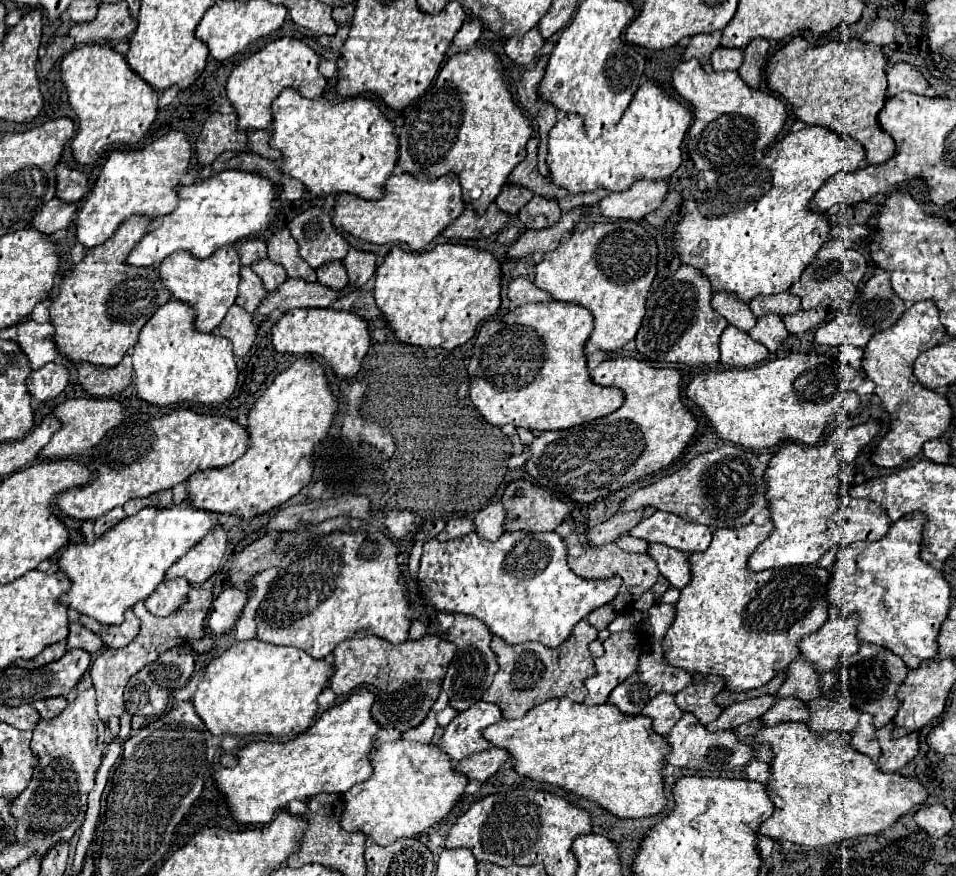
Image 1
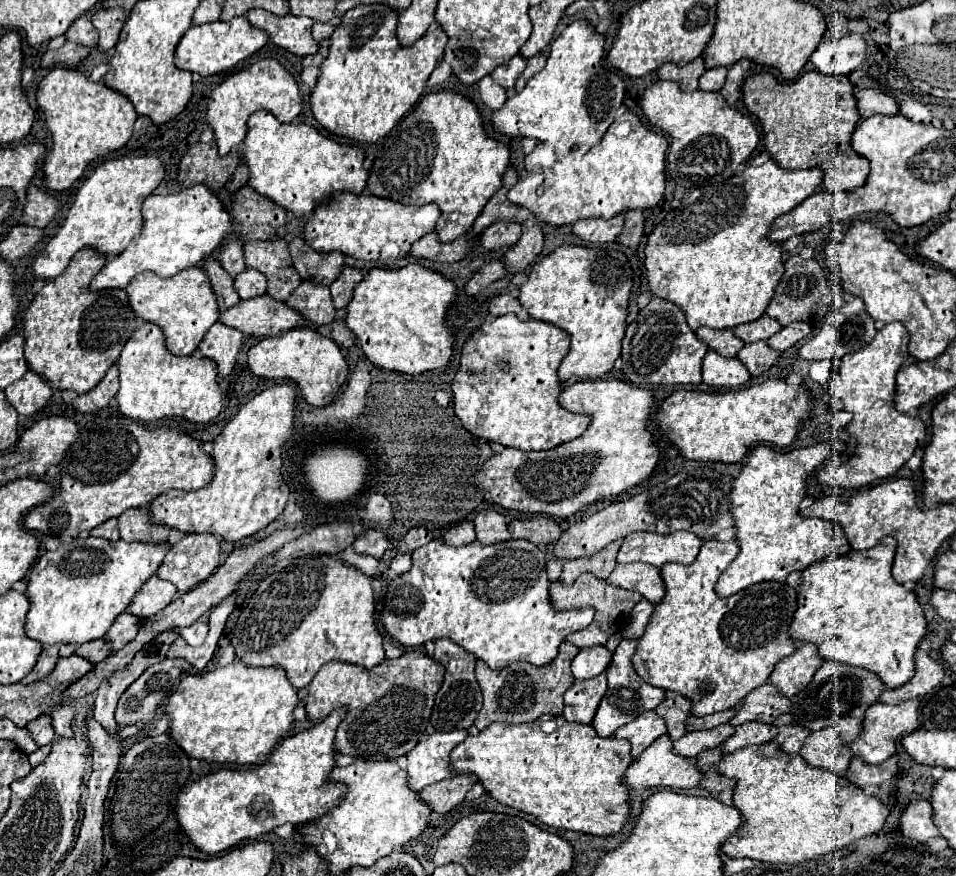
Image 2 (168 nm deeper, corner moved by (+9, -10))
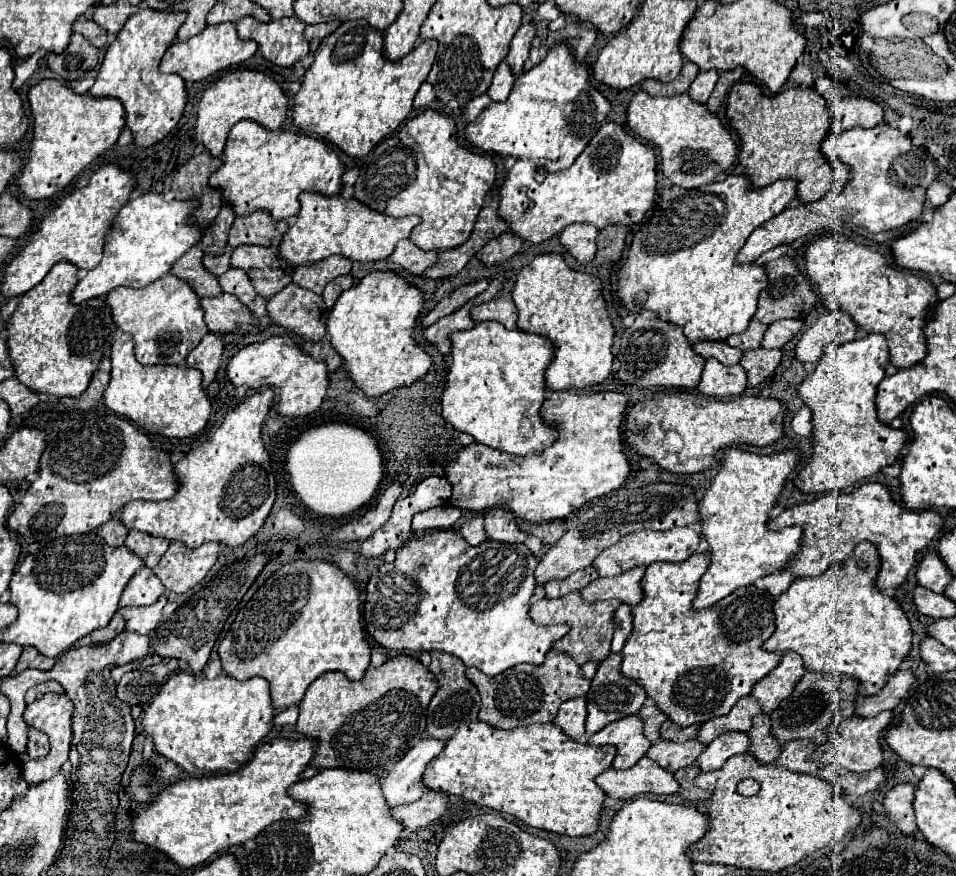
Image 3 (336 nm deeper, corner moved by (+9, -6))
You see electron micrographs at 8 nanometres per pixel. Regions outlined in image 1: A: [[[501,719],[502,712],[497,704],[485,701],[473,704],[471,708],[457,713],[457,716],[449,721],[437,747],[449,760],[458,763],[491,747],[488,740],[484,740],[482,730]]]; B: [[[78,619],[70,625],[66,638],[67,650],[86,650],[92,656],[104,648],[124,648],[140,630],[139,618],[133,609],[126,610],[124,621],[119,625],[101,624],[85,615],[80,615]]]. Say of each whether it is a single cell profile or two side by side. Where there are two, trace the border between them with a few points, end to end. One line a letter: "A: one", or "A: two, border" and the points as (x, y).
A: one
B: two, border (79, 621), (94, 631), (102, 639), (105, 647)

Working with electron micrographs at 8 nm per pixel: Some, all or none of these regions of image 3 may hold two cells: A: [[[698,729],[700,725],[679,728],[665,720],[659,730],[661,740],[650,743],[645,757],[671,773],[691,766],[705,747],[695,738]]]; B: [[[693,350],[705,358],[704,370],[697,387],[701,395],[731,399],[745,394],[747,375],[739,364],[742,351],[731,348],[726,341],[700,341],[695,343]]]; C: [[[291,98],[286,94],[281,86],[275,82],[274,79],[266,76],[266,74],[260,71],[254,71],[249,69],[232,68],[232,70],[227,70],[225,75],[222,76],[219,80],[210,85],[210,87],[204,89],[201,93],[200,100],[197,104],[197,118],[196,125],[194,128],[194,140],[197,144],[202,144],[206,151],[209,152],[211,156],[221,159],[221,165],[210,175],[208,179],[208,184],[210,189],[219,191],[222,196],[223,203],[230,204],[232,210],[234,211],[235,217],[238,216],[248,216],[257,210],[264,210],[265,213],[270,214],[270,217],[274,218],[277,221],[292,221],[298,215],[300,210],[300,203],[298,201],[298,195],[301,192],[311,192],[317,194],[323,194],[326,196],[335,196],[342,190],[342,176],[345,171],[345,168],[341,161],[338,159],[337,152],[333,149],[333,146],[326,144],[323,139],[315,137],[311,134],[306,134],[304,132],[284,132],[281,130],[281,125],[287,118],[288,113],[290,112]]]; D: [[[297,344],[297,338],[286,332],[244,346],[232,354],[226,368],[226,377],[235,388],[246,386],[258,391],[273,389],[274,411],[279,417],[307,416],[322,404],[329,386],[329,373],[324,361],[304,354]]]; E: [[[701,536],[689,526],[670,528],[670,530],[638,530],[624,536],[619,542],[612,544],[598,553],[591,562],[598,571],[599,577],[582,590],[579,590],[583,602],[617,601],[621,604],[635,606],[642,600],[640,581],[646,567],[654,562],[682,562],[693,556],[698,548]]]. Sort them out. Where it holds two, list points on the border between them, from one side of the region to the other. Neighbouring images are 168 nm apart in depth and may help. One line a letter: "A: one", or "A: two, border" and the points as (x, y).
A: two, border (694, 738), (691, 737), (683, 742), (661, 739)
B: two, border (705, 359), (707, 357), (714, 357), (724, 365), (738, 364)
C: two, border (280, 129), (267, 129), (251, 119), (241, 119), (227, 132), (220, 157)
D: one
E: two, border (645, 567), (637, 565), (610, 577), (599, 577)

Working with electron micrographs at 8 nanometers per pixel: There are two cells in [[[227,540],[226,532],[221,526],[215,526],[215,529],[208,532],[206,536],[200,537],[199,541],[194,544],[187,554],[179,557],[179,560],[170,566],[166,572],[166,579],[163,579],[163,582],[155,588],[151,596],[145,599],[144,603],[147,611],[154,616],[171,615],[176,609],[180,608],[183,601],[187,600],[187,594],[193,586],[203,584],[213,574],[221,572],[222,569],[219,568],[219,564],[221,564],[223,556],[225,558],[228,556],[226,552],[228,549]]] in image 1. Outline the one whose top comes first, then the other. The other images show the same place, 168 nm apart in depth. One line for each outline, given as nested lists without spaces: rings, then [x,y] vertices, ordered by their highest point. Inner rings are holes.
[[[215,526],[206,536],[200,537],[187,554],[179,557],[179,560],[170,566],[166,572],[166,579],[181,577],[192,586],[203,584],[213,574],[221,572],[219,564],[223,556],[228,556],[227,540],[224,528]]]
[[[181,577],[173,579],[163,579],[163,582],[155,588],[149,598],[144,603],[147,611],[154,616],[169,616],[180,604],[187,600],[187,594],[193,586]]]

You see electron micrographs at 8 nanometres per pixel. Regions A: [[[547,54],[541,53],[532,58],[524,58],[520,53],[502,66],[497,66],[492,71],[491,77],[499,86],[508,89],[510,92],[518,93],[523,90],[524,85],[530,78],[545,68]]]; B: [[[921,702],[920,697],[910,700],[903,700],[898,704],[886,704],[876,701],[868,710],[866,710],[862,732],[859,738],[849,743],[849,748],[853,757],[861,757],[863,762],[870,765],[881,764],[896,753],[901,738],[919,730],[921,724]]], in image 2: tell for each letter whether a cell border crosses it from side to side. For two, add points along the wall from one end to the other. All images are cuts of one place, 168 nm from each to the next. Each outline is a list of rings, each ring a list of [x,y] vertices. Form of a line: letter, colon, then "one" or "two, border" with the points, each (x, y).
A: two, border (527, 59), (524, 68), (515, 80), (512, 91)
B: one

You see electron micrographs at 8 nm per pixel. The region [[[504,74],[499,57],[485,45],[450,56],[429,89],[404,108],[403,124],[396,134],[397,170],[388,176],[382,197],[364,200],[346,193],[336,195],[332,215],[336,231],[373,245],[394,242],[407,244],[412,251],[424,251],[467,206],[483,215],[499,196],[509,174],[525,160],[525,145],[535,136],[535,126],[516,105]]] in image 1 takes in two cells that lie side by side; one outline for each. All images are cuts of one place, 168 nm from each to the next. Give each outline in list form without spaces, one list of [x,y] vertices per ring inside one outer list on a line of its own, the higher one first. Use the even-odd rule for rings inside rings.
[[[485,45],[474,46],[468,49],[468,51],[455,53],[453,56],[450,56],[448,60],[443,63],[442,68],[439,69],[437,77],[434,78],[429,89],[404,108],[403,124],[401,124],[401,128],[397,128],[396,134],[396,139],[398,141],[398,157],[396,159],[397,170],[414,176],[418,181],[435,181],[445,175],[454,175],[459,181],[464,205],[473,208],[475,214],[483,215],[487,207],[494,203],[497,196],[499,196],[501,189],[507,182],[509,174],[513,172],[513,169],[519,165],[519,163],[525,160],[525,145],[527,145],[527,142],[532,136],[535,136],[535,126],[531,119],[526,117],[525,112],[516,105],[509,88],[510,85],[508,85],[509,82],[504,74],[504,69],[502,69],[499,57]]]
[[[400,170],[388,176],[379,199],[364,200],[346,193],[335,197],[332,224],[336,231],[373,245],[407,244],[412,251],[424,251],[467,207],[454,175],[445,175],[435,181],[418,181]]]

